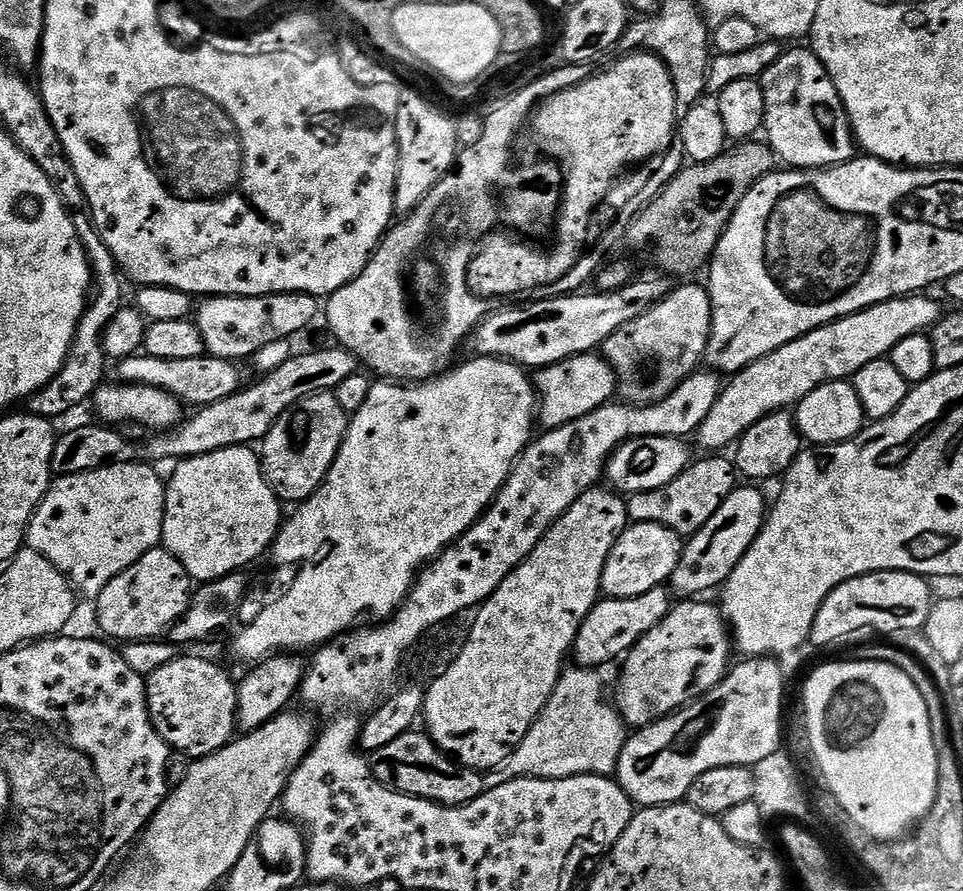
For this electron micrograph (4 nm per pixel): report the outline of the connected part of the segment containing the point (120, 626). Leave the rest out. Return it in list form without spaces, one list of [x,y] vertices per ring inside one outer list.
[[[161,546],[152,548],[134,566],[122,570],[95,597],[96,612],[100,615],[100,628],[105,637],[116,640],[152,640],[169,631],[188,612],[194,595],[194,581],[188,571],[174,558],[174,554]]]

